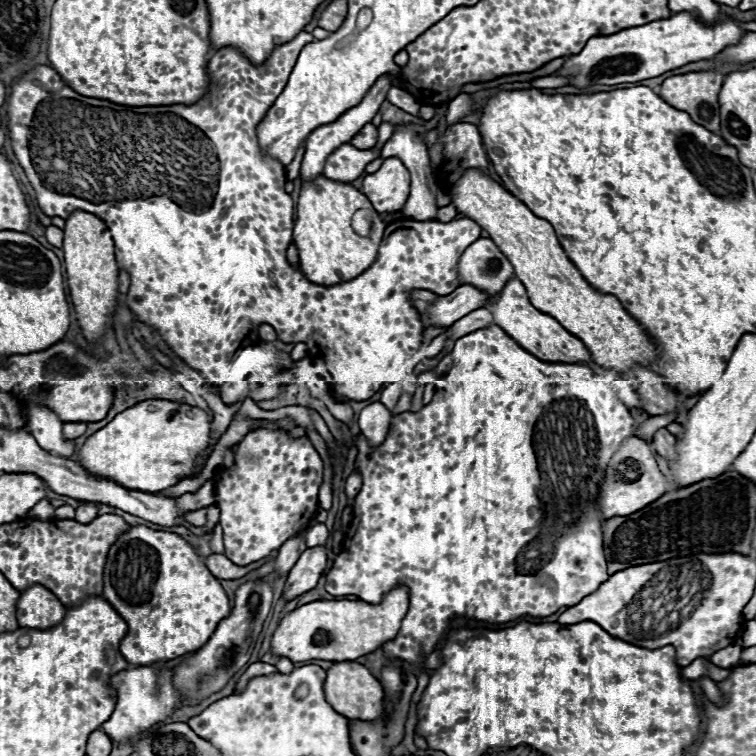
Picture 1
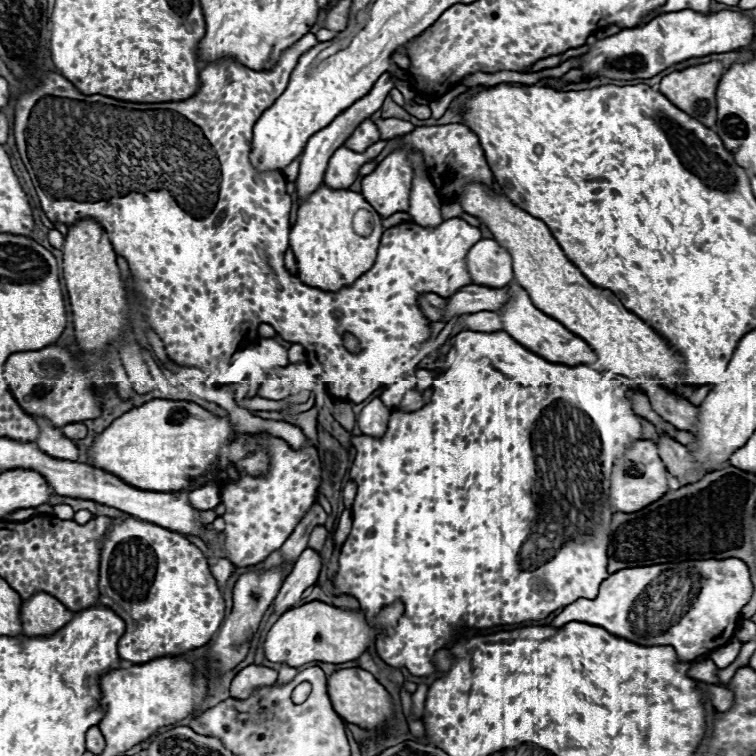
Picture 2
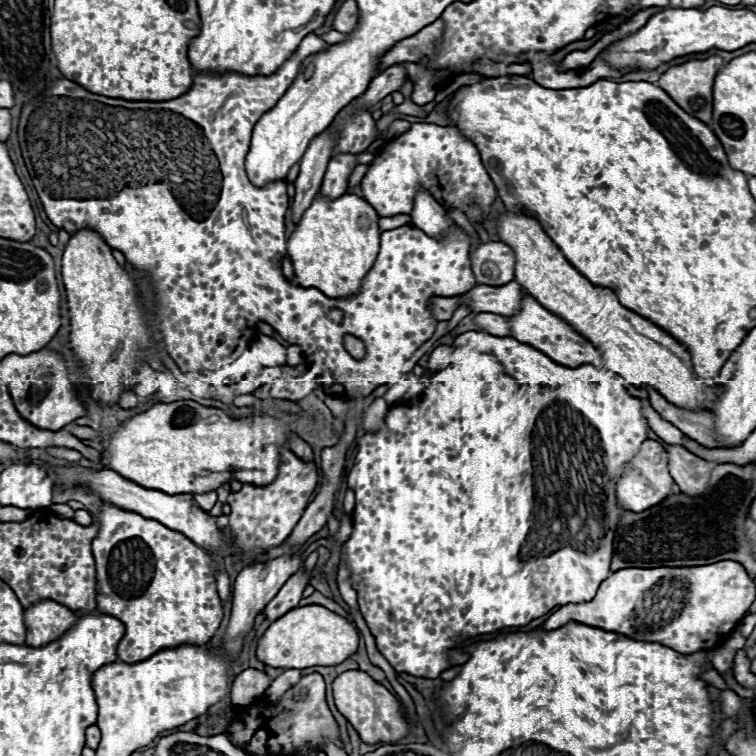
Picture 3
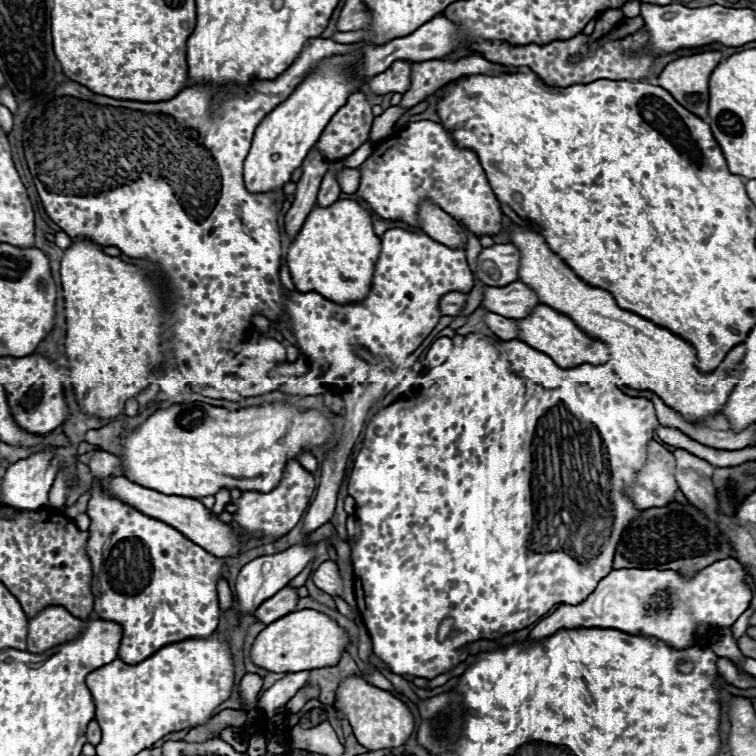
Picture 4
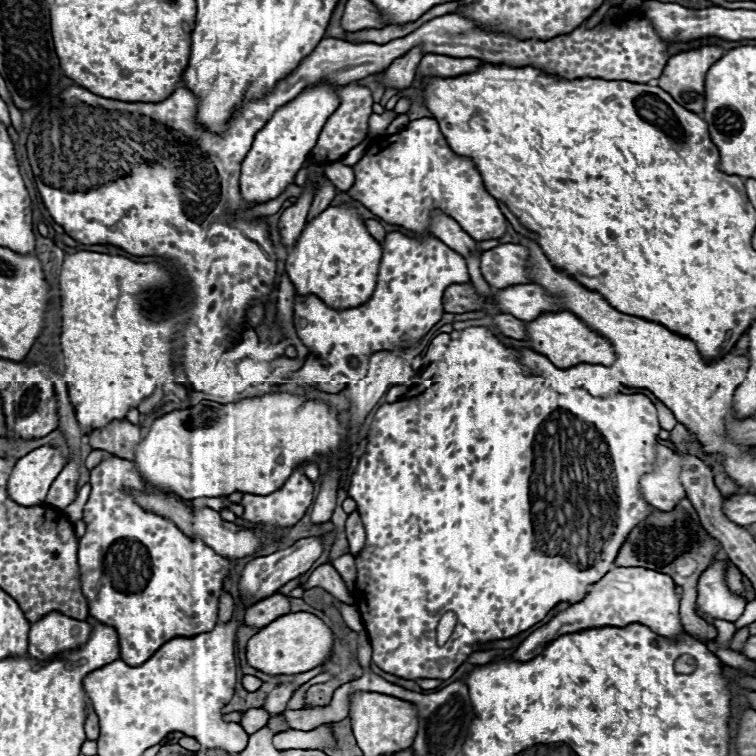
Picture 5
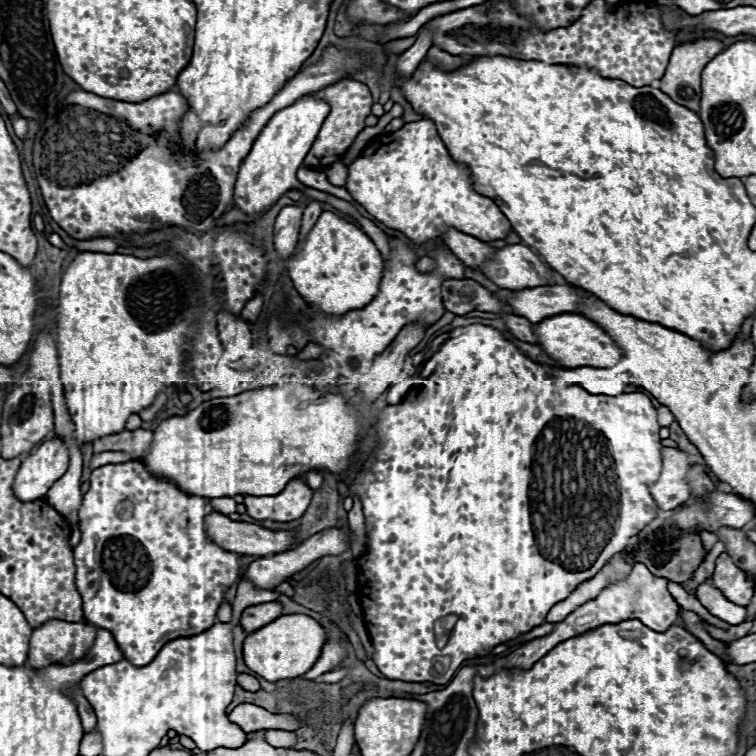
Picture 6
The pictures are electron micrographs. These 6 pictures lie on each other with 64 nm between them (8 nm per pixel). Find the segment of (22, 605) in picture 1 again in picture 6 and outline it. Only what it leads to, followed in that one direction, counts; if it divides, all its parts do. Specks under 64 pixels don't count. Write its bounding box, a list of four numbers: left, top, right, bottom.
[28,620,96,668]

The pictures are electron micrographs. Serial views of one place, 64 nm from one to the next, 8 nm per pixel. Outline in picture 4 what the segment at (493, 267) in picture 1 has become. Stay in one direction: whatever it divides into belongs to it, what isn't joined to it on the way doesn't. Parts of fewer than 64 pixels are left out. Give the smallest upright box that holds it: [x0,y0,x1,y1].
[476,244,520,286]

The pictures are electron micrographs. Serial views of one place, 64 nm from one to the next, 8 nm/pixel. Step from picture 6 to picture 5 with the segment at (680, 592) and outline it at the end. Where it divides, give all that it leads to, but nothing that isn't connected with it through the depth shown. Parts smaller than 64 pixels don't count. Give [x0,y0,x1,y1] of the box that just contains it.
[702,614,734,648]

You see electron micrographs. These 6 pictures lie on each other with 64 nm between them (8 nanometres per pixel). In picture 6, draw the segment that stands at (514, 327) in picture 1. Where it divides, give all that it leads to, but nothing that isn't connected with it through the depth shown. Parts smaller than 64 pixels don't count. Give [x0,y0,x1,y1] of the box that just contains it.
[536,312,622,368]

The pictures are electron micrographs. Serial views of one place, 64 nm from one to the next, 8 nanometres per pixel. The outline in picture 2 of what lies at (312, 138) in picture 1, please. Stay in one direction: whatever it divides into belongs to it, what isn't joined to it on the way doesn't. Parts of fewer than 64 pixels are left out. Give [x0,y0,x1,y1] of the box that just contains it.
[296,72,394,202]

